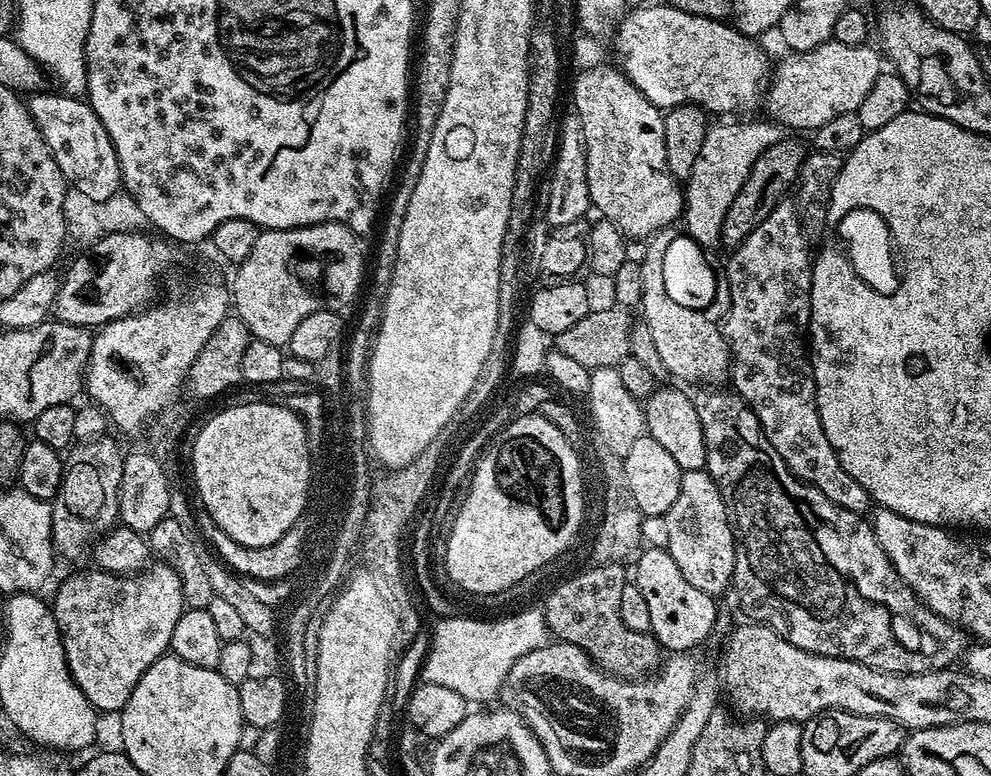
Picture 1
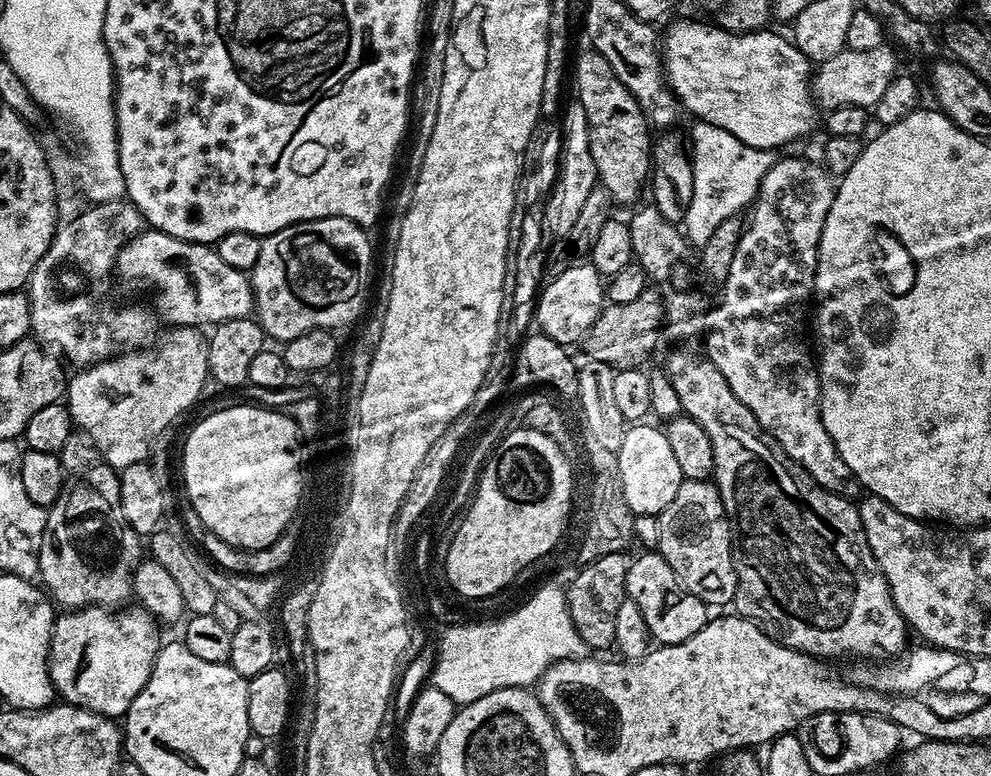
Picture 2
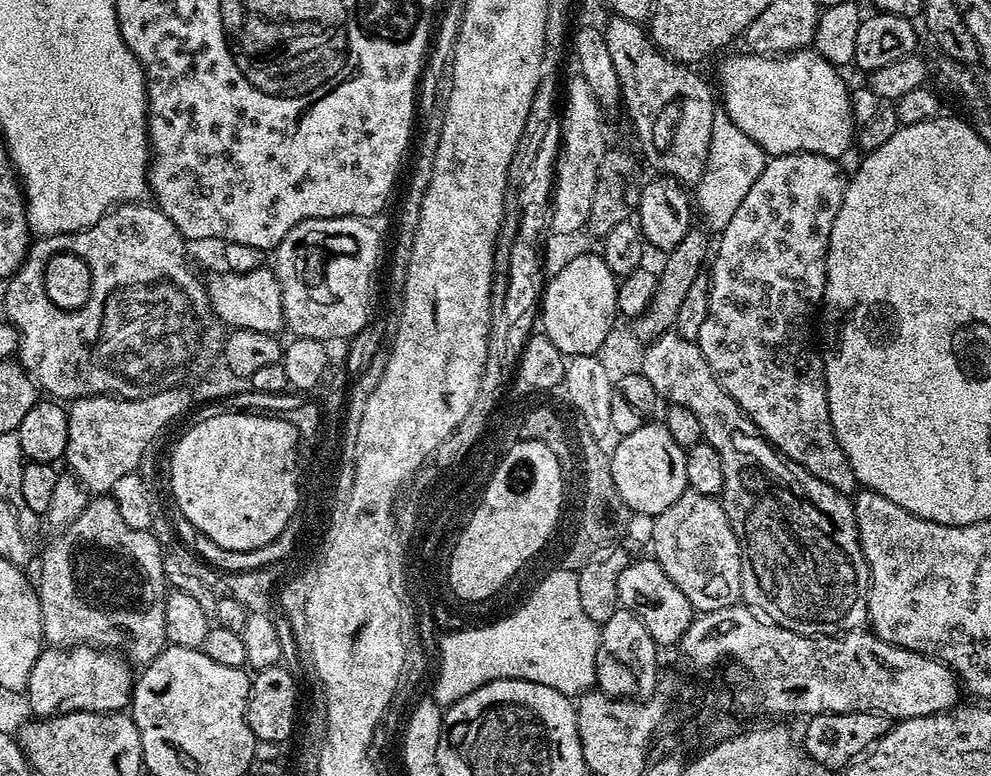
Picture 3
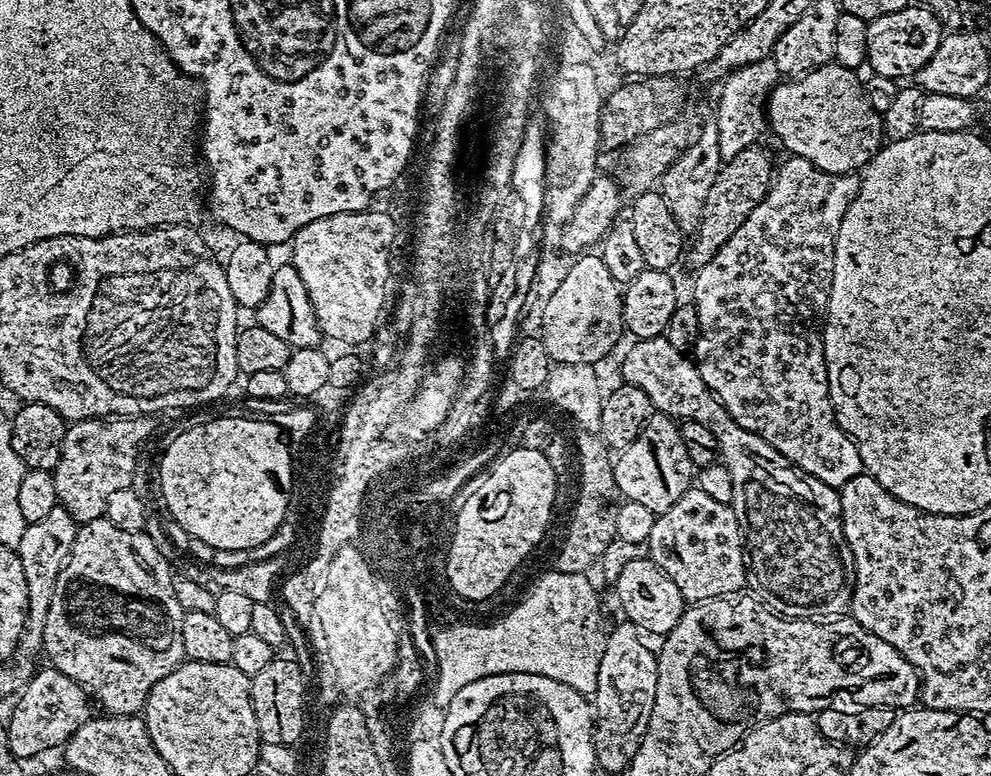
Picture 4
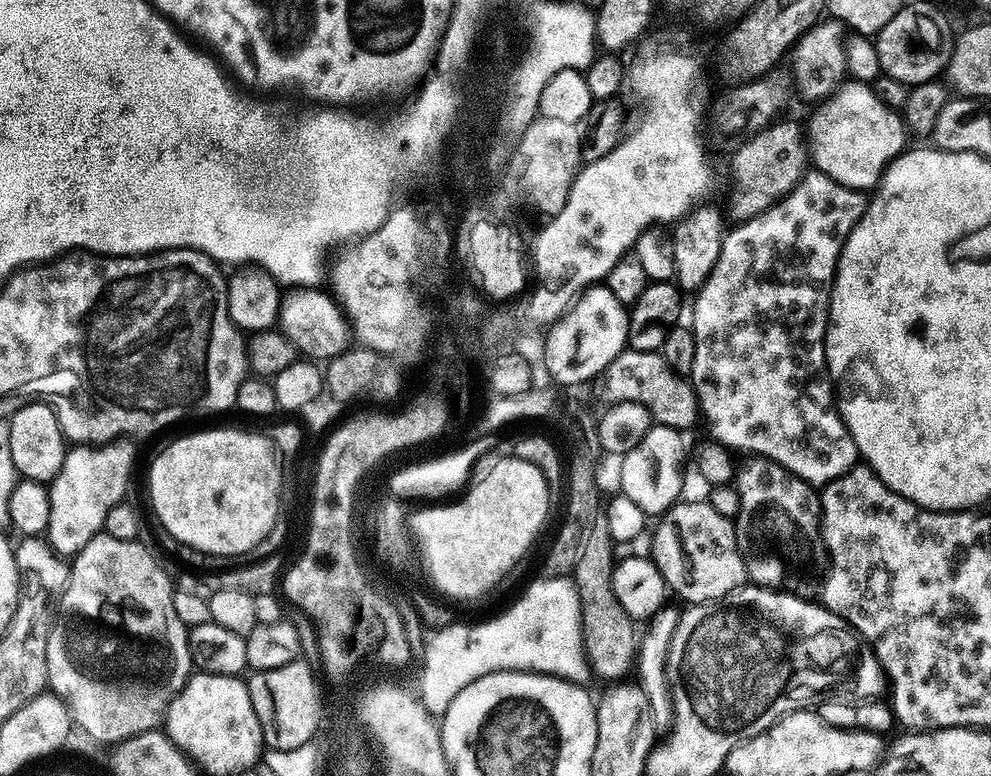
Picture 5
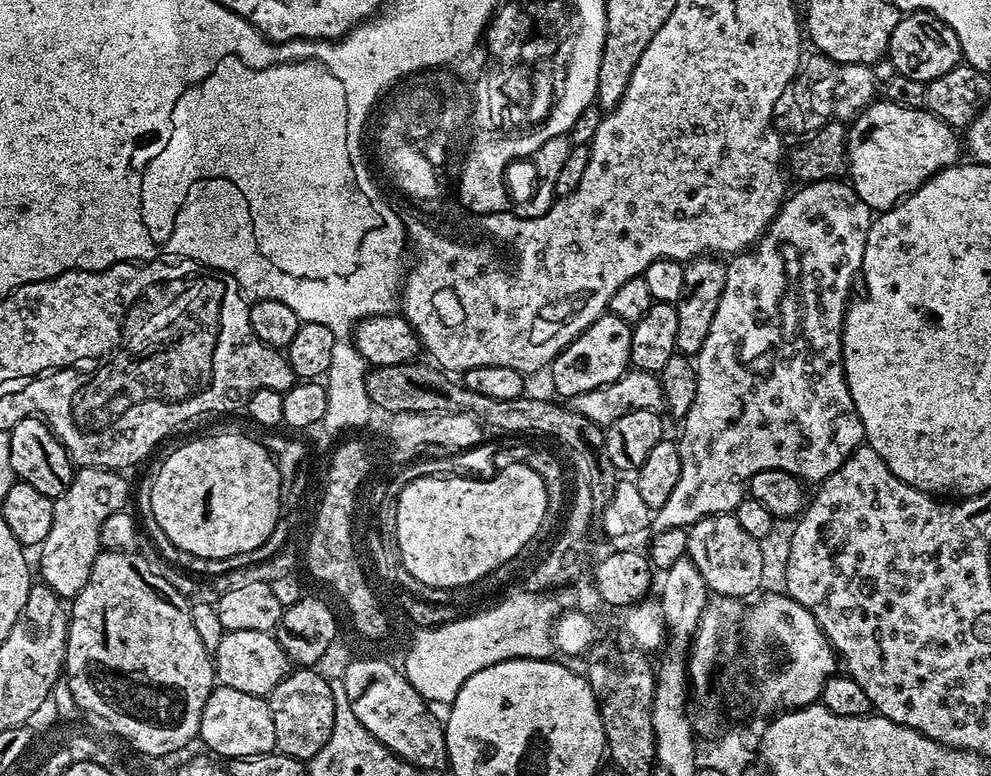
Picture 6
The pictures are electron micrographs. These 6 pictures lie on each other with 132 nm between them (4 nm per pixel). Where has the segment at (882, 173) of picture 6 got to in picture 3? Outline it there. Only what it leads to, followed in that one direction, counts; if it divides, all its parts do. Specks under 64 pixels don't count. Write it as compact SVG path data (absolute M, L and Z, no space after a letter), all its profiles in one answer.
M800 50L797 51L795 54L784 54L784 55L755 55L755 54L747 54L748 56L728 56L725 58L724 61L720 64L720 92L718 88L718 96L719 99L722 101L722 108L723 111L727 112L728 117L732 119L737 126L744 131L747 136L751 138L751 140L756 143L757 146L764 149L765 153L771 154L772 156L786 156L789 152L819 152L821 156L831 156L833 158L840 158L840 155L843 154L844 151L847 150L849 147L850 149L853 147L854 144L854 121L852 118L852 107L850 106L850 102L848 101L848 97L850 95L850 88L849 85L844 85L844 80L842 77L839 76L837 69L830 63L826 62L826 58L822 58L819 56L815 50Z

